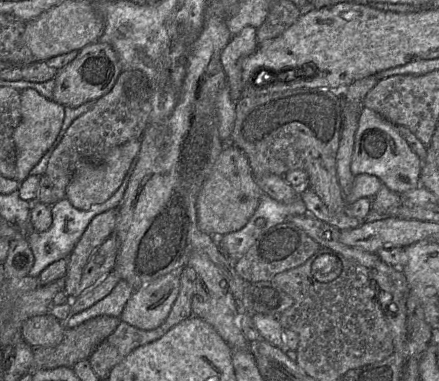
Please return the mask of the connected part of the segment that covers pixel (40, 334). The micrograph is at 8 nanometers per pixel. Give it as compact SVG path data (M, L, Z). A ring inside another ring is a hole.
M48 313L26 320L22 325L21 335L33 348L52 347L61 342L64 330L65 324Z

